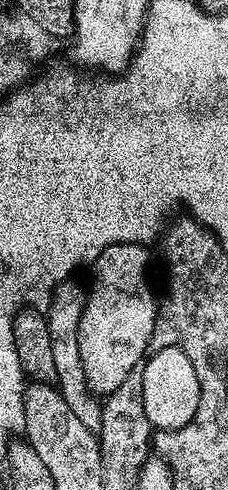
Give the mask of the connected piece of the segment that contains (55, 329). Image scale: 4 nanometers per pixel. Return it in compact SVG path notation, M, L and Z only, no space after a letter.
M78 280L61 282L54 290L54 299L44 312L48 324L48 336L52 336L52 357L56 364L56 376L58 377L56 388L64 396L68 408L76 415L76 420L84 424L93 432L101 431L103 403L95 395L88 392L86 377L84 376L84 364L82 363L82 349L78 333L80 332L80 320L84 316L86 307L87 287L78 283Z

